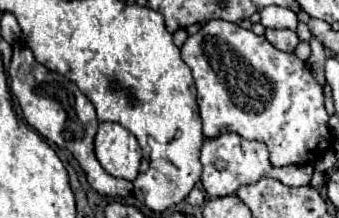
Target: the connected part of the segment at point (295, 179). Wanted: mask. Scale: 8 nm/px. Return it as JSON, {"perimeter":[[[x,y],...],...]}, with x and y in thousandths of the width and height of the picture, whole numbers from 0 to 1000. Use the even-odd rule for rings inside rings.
{"perimeter":[[[687,606],[652,615],[634,642],[605,642],[605,661],[593,679],[593,752],[599,752],[599,798],[593,798],[599,862],[628,908],[681,899],[711,853],[752,844],[776,807],[811,817],[858,858],[900,853],[900,844],[912,844],[917,798],[923,798],[923,761],[917,752],[906,752],[906,761],[805,771],[794,752],[794,697],[788,697],[776,651],[735,651],[735,642],[723,642],[723,633],[711,633],[705,615],[687,615]]]}

